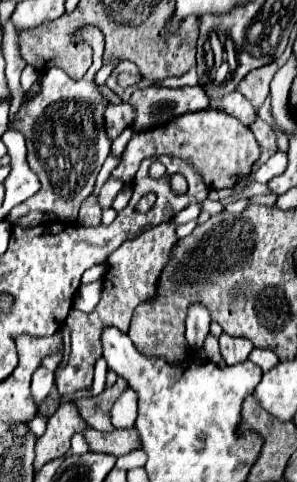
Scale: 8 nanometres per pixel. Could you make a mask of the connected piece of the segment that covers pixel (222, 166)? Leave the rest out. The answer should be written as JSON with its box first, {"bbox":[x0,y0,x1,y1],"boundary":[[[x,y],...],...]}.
{"bbox":[110,107,260,189],"boundary":[[[208,107],[204,111],[184,113],[166,123],[164,127],[156,127],[152,131],[142,131],[140,135],[134,135],[122,153],[120,165],[110,173],[110,177],[120,179],[124,183],[132,183],[142,159],[158,155],[172,155],[188,161],[202,175],[204,183],[210,189],[224,189],[234,187],[252,171],[252,165],[260,157],[260,149],[250,127],[246,127],[242,121],[238,121],[234,115],[226,111]]]}

